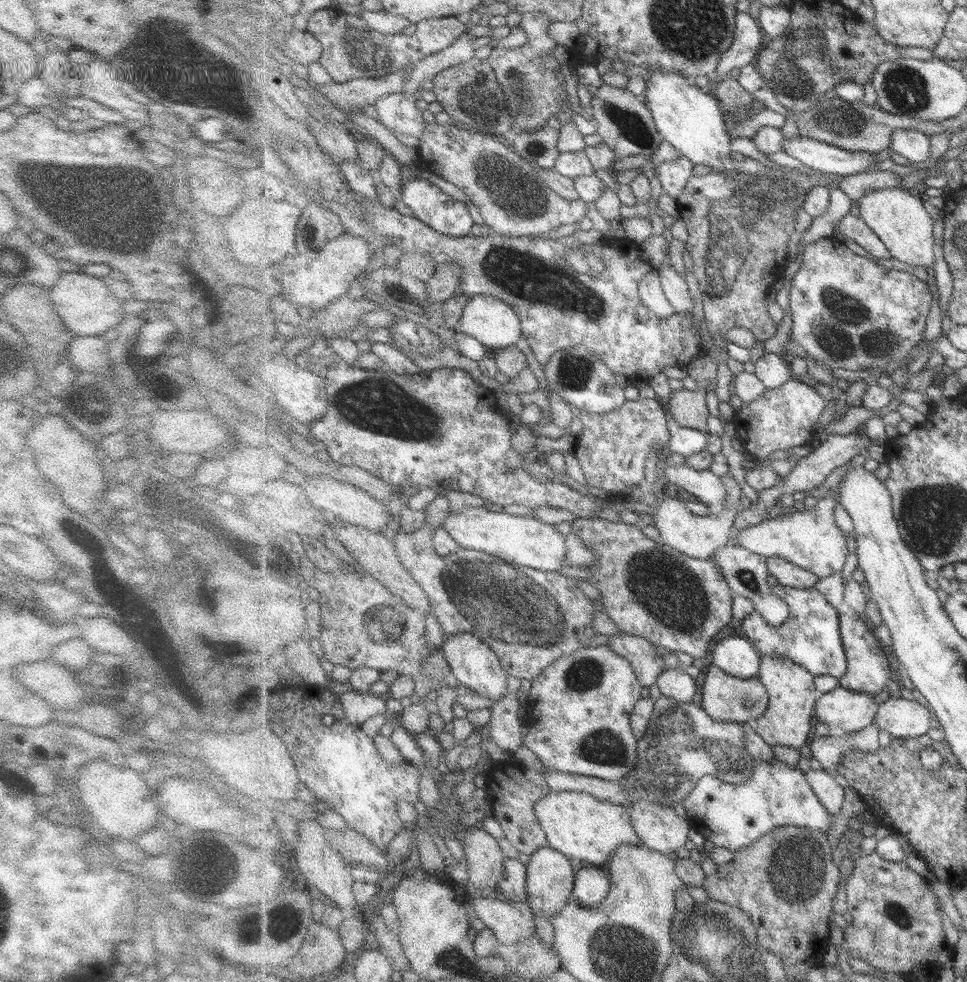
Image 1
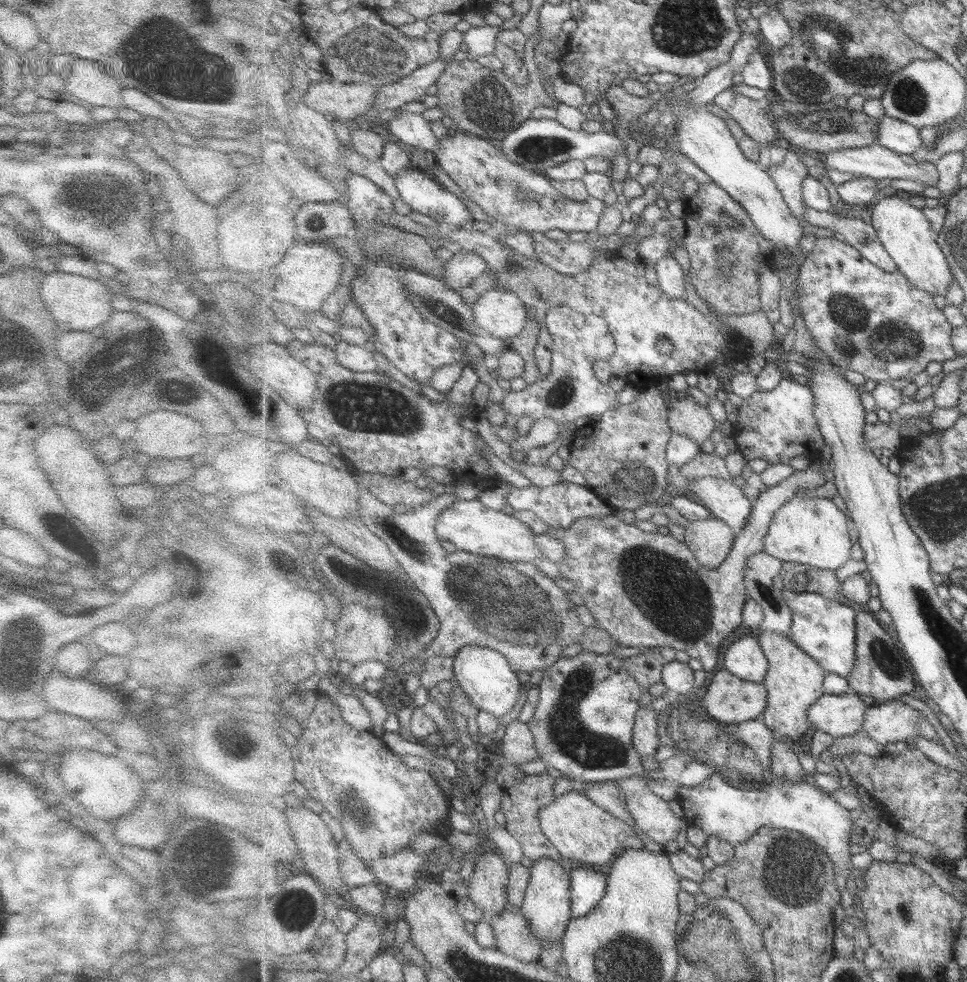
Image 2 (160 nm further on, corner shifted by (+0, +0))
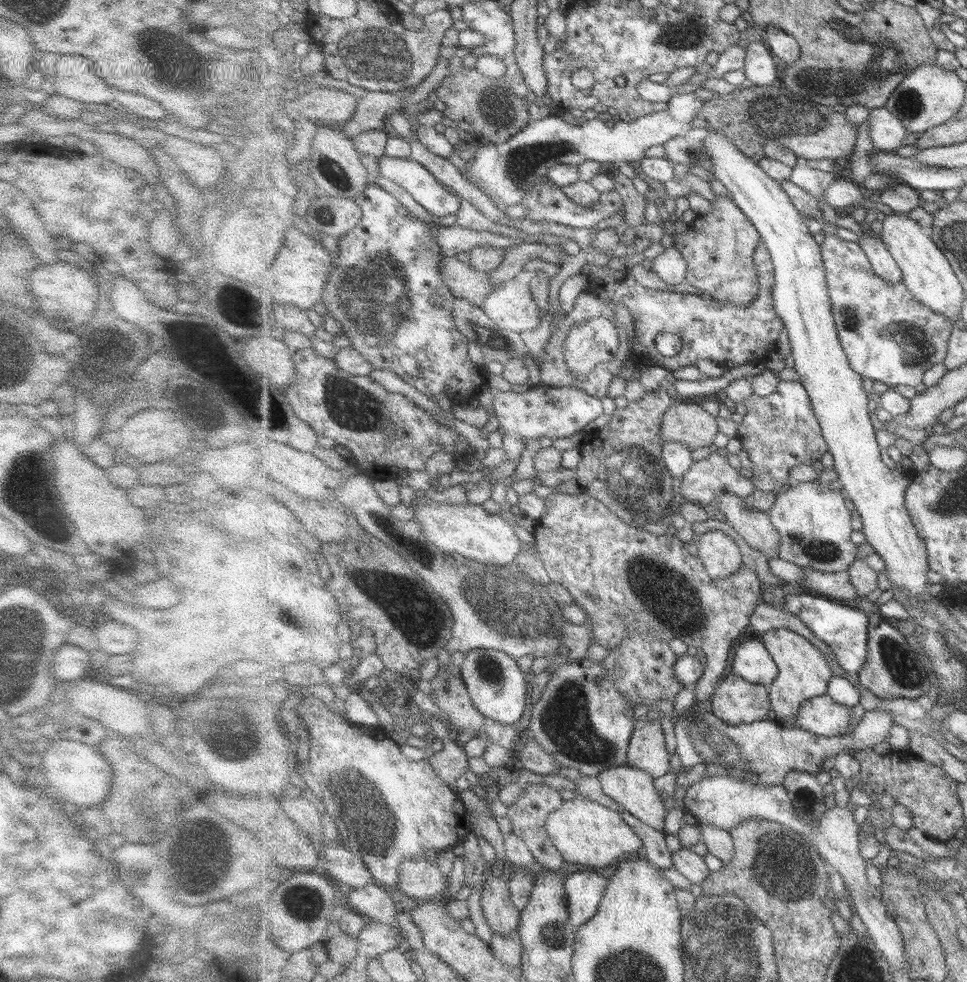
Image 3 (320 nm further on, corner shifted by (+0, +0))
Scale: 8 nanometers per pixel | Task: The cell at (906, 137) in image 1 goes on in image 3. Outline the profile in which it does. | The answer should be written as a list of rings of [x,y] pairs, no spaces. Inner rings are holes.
[[[886,106],[870,109],[868,136],[876,150],[893,152],[909,133],[903,121]]]

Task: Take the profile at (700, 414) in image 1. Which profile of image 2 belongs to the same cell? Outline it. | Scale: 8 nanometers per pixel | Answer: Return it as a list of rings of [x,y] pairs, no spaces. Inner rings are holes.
[[[693,398],[674,402],[668,421],[674,434],[686,436],[699,446],[707,442],[717,428],[717,421],[709,414],[707,407],[703,408]]]

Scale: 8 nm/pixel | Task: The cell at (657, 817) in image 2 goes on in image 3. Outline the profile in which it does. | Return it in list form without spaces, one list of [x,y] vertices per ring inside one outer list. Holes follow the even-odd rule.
[[[615,766],[598,776],[603,793],[645,824],[662,831],[669,806],[659,798],[653,778],[637,768]]]

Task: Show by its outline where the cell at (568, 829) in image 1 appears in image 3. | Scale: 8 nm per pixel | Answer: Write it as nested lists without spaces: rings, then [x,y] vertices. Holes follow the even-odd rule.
[[[579,796],[563,802],[561,809],[549,815],[546,830],[557,850],[564,856],[566,864],[583,865],[592,870],[611,866],[615,862],[621,864],[636,857],[644,847],[641,837],[619,811]]]

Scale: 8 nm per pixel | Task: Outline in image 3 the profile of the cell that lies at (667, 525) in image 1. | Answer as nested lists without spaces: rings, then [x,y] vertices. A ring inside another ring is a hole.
[[[707,531],[696,539],[698,562],[703,563],[708,575],[721,580],[729,578],[742,569],[743,554],[735,544],[732,534],[722,531]]]

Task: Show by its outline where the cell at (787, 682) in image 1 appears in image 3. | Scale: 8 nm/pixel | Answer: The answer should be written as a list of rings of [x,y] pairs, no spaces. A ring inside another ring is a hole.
[[[775,629],[763,633],[762,641],[780,670],[770,688],[771,719],[784,726],[794,725],[797,711],[805,701],[827,694],[829,683],[834,677],[831,666],[821,650],[797,631]]]

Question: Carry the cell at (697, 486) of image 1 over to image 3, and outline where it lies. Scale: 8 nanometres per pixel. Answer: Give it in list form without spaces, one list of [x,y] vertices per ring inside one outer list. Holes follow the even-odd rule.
[[[734,494],[718,498],[718,506],[734,534],[739,534],[749,547],[762,554],[775,550],[775,554],[779,556],[781,536],[766,510],[750,510],[743,504],[743,497]]]

